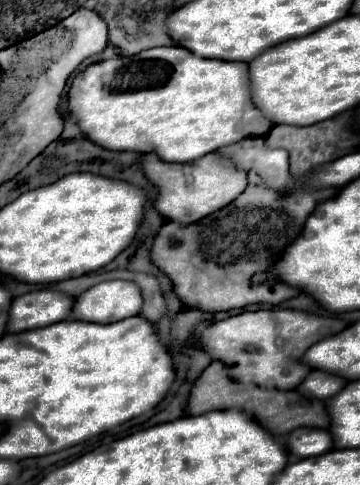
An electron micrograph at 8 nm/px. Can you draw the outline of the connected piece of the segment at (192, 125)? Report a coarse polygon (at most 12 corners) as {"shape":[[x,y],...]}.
{"shape":[[245,62],[91,64],[67,110],[117,152],[191,162],[273,126]]}

